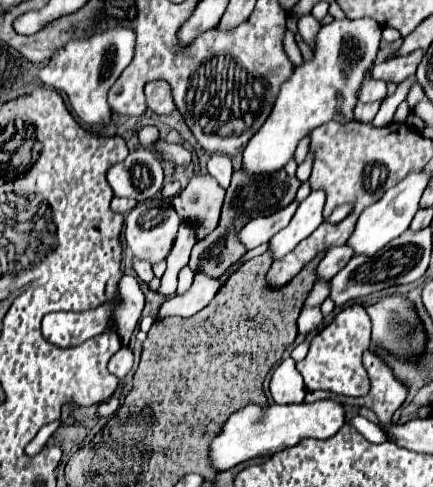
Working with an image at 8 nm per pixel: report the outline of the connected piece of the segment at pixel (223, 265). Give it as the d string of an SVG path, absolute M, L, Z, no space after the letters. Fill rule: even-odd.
M238 153L234 159L234 175L232 175L232 183L226 189L226 199L222 205L222 215L220 215L220 223L218 227L200 243L194 245L192 249L192 257L190 257L190 267L196 271L206 273L208 277L220 277L232 263L236 263L244 253L246 247L242 245L242 241L238 241L238 233L240 229L254 217L266 217L272 215L276 211L280 211L282 207L286 207L288 203L294 201L296 191L300 187L300 181L296 177L288 177L284 169L280 169L278 173L266 173L266 175L254 175L254 173L244 173L242 169L242 155Z

